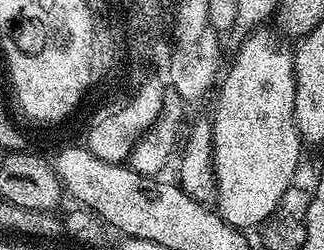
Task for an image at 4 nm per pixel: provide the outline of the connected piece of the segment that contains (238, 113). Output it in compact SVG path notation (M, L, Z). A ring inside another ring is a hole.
M256 30L238 45L239 53L235 56L235 61L231 64L231 69L222 77L218 85L219 101L215 104L215 116L211 120L213 130L213 146L215 147L215 200L217 201L217 211L227 223L240 230L258 229L263 220L269 218L277 202L281 201L281 196L285 194L287 188L292 186L295 180L295 171L299 168L299 144L301 137L299 127L295 125L295 57L292 49L283 48L282 44L267 30Z

